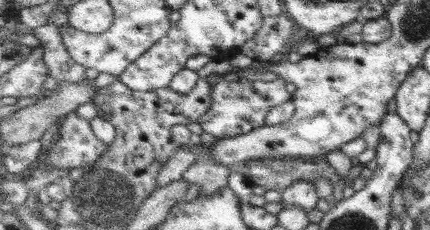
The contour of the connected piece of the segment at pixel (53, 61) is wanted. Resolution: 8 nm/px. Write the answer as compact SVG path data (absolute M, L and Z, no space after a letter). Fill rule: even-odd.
M54 23L45 24L40 28L33 30L33 35L36 36L42 43L44 43L45 63L50 69L49 76L57 81L65 80L66 82L82 82L86 78L86 67L78 64L68 50L64 47L60 28Z

